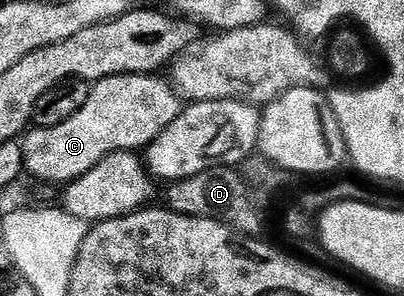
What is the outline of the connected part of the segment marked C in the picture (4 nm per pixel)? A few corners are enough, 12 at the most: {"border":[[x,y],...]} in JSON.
{"border":[[155,74],[91,84],[22,137],[23,171],[66,186],[154,142],[185,107]]}

